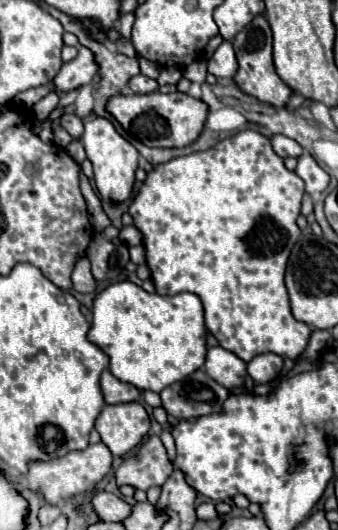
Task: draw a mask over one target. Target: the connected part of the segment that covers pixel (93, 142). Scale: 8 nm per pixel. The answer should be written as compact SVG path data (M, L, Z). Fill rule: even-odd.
M94 113L86 115L84 119L84 149L86 149L86 157L92 161L94 165L94 181L96 181L96 189L100 193L102 199L110 199L110 203L124 203L130 199L132 195L132 187L134 187L134 173L138 167L138 159L140 153L124 139L118 135L118 131L114 129L114 125L108 119L96 117Z

